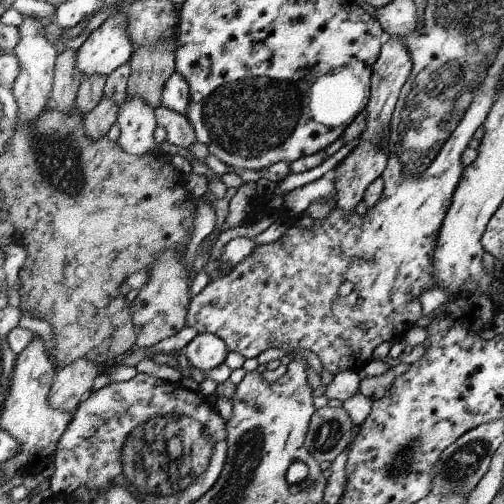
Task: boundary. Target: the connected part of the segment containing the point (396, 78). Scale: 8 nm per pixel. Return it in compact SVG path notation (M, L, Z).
M406 35L390 36L390 39L382 44L378 58L372 66L370 98L365 108L368 112L366 127L360 136L359 144L344 157L333 172L329 173L329 177L334 181L334 188L336 188L334 198L336 205L344 208L348 213L355 214L354 210L360 204L360 200L363 200L368 185L386 170L390 121L396 110L396 104L399 104L402 86L406 84L406 80L412 74L412 58L402 42L405 37Z

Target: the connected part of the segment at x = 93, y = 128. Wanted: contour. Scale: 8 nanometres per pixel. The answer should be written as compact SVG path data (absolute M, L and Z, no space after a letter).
M103 97L99 104L88 114L83 116L83 124L88 138L94 142L102 136L107 136L111 126L117 122L119 106L112 98Z

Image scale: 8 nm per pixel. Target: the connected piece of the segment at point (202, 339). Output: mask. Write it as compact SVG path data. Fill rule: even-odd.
M197 334L186 345L186 358L190 365L202 371L210 371L224 363L229 350L226 342L215 334Z

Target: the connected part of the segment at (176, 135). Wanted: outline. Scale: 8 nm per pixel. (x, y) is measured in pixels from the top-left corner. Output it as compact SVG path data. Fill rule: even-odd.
M161 104L155 110L156 124L166 130L166 141L180 148L188 148L196 142L194 128L186 115L178 114L174 110L168 110Z

